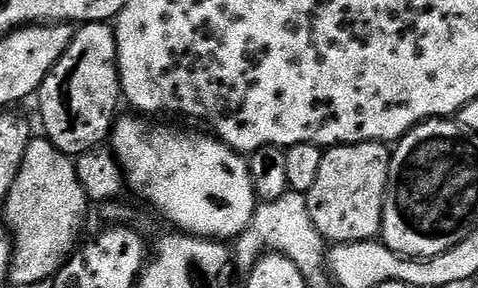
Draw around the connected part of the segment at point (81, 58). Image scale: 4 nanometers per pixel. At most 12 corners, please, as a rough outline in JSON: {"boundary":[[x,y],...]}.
{"boundary":[[89,21],[40,85],[43,136],[78,158],[122,105],[115,28]]}

